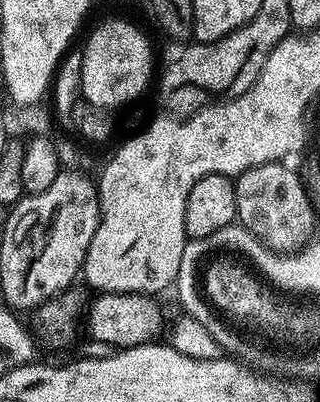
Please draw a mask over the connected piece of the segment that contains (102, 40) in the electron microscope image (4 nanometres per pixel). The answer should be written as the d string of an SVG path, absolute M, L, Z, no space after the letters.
M107 20L88 34L87 45L82 45L81 51L81 90L93 107L123 108L146 90L151 80L151 44L137 25L127 20Z

